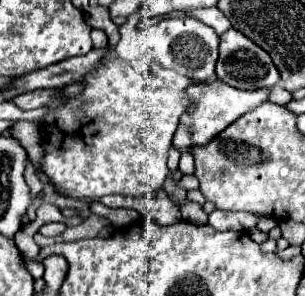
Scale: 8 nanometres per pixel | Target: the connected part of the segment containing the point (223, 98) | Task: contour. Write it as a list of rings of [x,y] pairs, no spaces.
[[[216,80],[212,84],[190,86],[190,98],[194,98],[194,106],[182,116],[182,122],[178,124],[172,140],[174,148],[178,148],[180,152],[192,152],[196,146],[206,146],[208,142],[212,142],[236,118],[254,110],[254,106],[264,104],[268,100],[268,90],[238,90]]]

